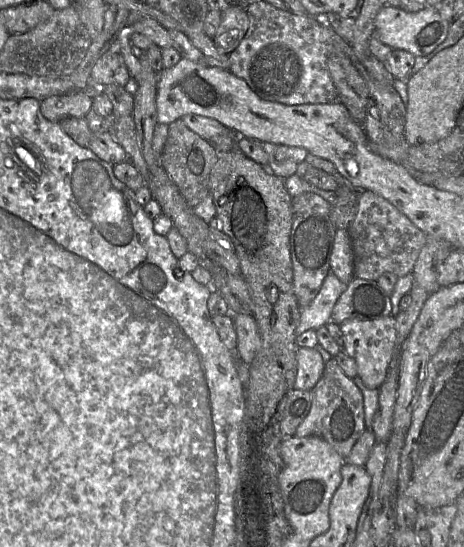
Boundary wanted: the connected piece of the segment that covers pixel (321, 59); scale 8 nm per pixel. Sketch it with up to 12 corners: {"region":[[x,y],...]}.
{"region":[[249,1],[229,71],[263,100],[340,102],[352,49],[320,17]]}

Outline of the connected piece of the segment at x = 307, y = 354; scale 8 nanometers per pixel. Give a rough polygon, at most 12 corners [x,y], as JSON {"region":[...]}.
{"region":[[298,347],[295,389],[311,391],[326,362],[315,348]]}

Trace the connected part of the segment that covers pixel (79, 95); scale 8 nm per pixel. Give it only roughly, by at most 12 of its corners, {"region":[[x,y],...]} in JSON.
{"region":[[88,91],[50,96],[40,111],[57,123],[84,118],[92,109]]}

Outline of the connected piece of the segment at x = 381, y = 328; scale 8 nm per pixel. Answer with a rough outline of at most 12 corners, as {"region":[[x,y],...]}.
{"region":[[396,317],[348,319],[343,350],[379,389],[395,356]]}

